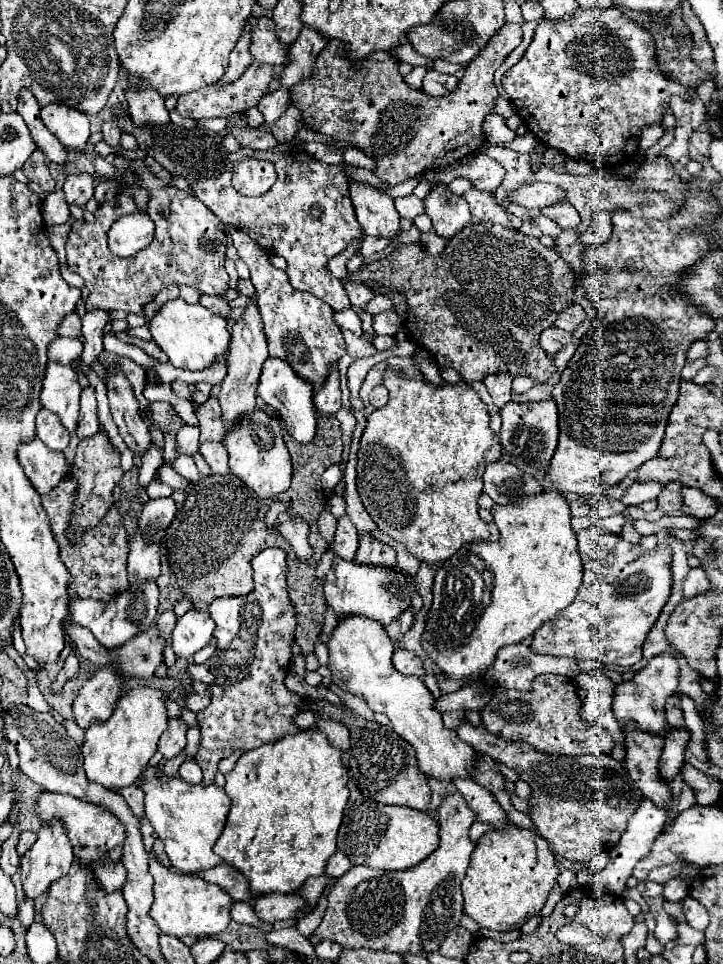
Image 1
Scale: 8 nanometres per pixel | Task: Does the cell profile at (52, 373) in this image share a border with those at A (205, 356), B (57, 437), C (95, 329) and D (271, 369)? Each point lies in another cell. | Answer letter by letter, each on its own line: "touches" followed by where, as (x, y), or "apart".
A: apart
B: touches (61, 423)
C: touches (77, 380)
D: apart

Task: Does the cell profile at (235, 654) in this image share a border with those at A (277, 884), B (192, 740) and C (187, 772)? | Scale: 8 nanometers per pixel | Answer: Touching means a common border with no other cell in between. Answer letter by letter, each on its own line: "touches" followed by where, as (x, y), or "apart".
A: touches (272, 741)
B: touches (199, 740)
C: touches (201, 769)

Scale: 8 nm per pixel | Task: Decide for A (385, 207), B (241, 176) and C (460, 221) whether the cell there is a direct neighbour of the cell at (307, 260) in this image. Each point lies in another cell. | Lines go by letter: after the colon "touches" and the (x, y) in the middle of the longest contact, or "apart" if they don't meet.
A: touches (353, 207)
B: touches (253, 157)
C: apart

